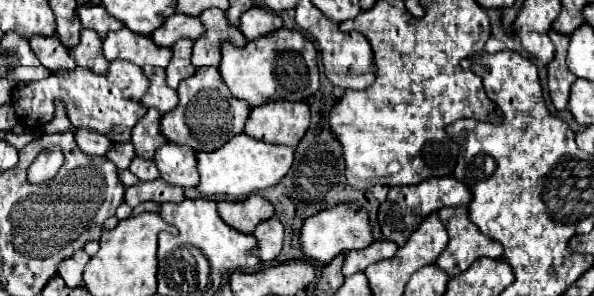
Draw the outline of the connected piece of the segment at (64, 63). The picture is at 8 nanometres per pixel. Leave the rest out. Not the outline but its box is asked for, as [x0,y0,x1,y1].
[29,35,77,73]

